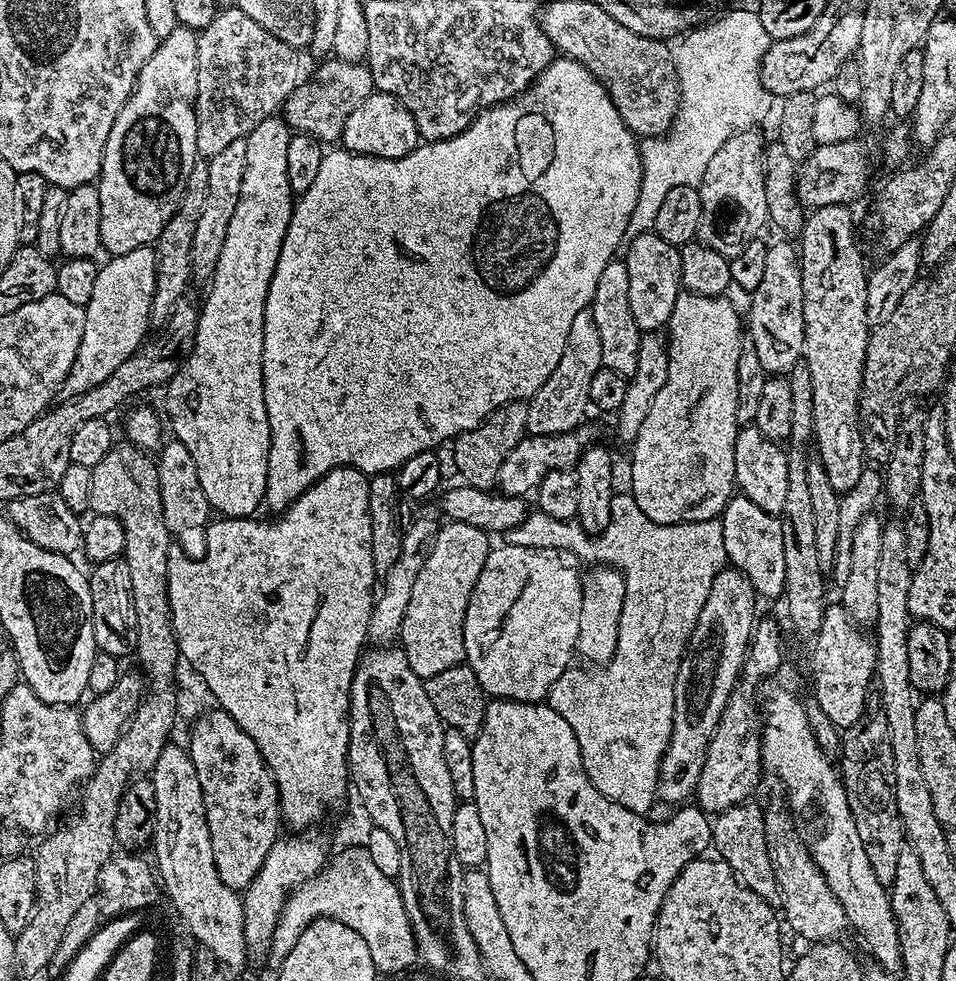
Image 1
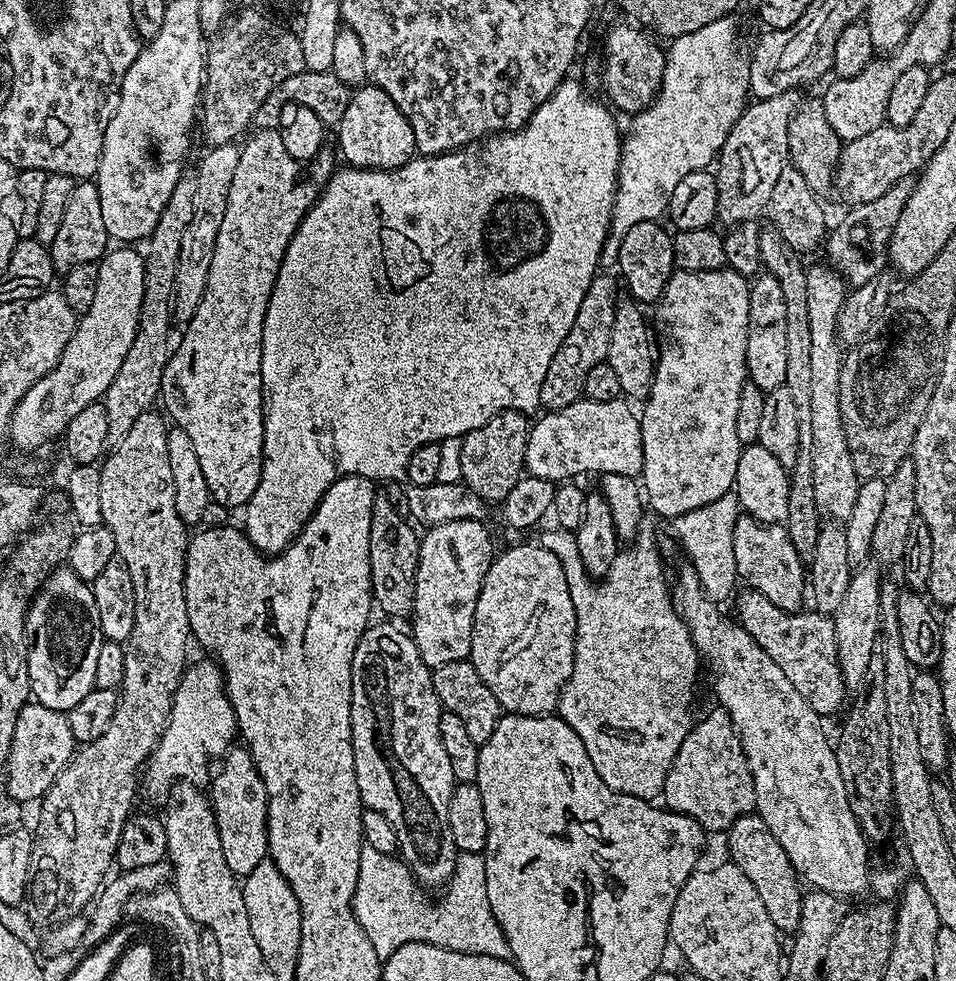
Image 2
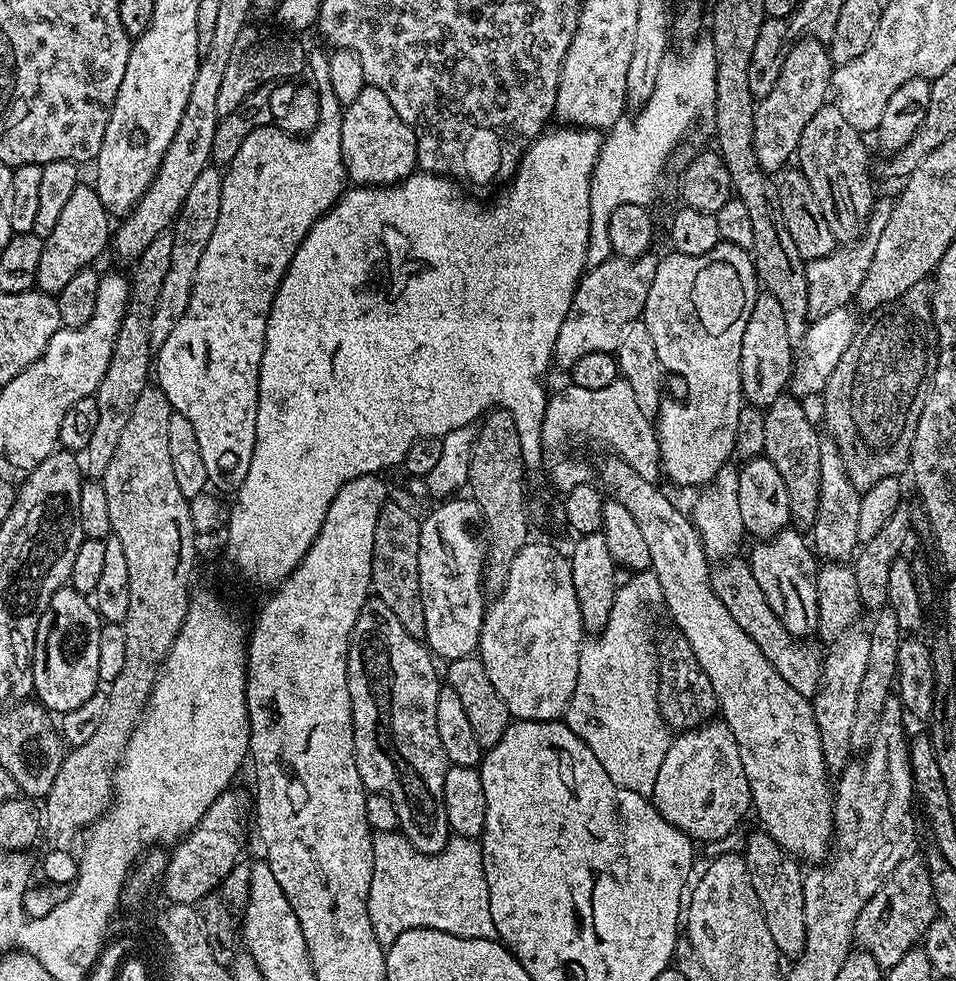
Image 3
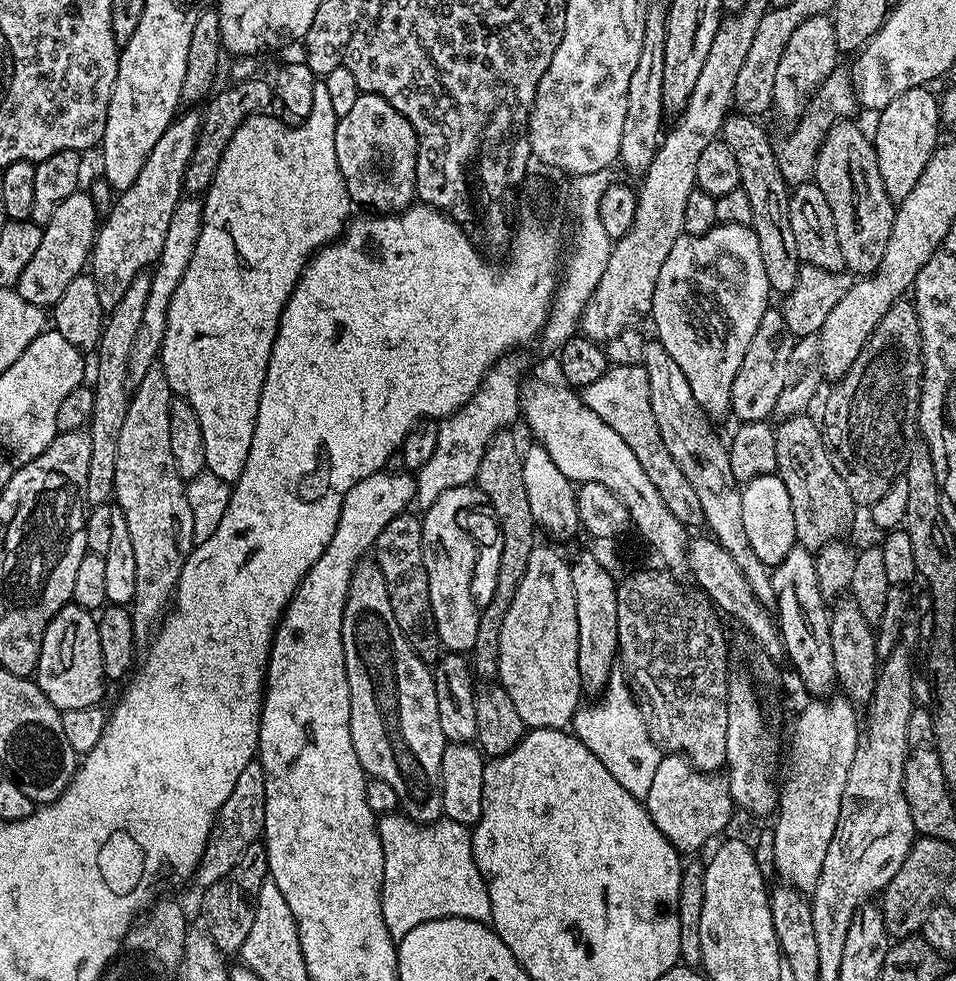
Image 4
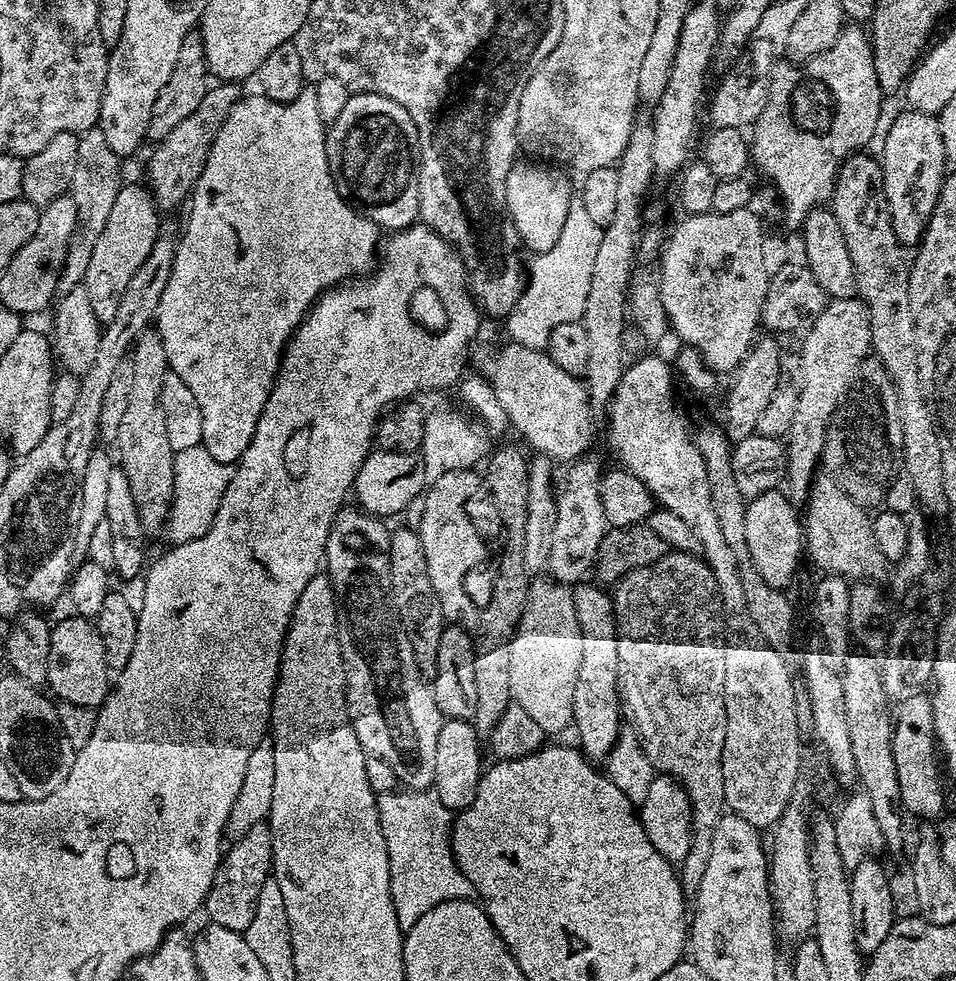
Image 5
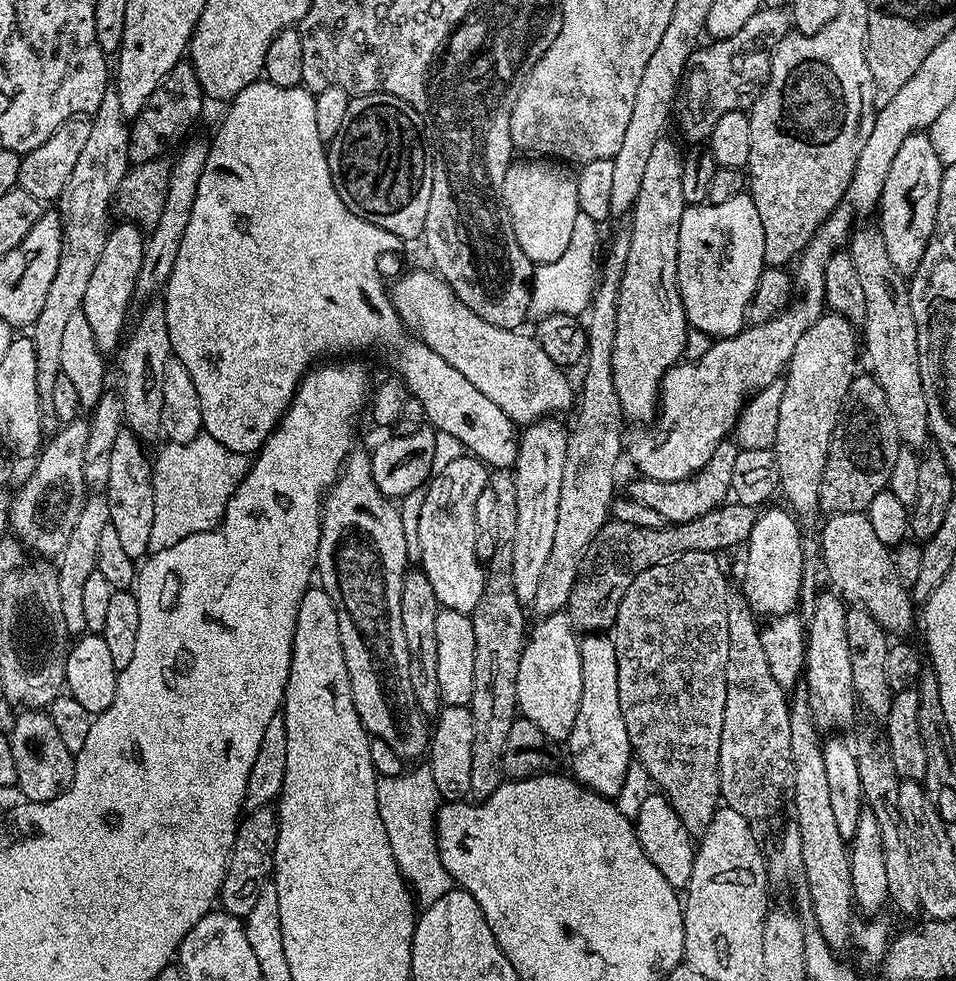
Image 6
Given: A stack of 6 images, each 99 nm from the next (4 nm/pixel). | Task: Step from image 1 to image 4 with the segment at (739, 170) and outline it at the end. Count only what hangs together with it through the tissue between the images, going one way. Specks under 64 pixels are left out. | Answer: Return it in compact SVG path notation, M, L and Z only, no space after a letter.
M831 15L806 18L806 22L802 22L794 34L790 34L790 42L786 42L786 50L782 50L778 71L774 74L774 112L789 122L799 120L812 95L823 86L826 78L837 71L836 59L841 59L841 56L838 42L835 41Z

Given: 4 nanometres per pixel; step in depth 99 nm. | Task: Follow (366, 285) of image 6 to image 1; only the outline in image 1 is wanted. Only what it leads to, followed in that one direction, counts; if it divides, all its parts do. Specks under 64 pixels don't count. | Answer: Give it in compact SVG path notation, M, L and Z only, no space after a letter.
M273 114L266 117L250 134L244 137L246 142L246 174L242 174L242 194L238 198L238 207L234 209L234 218L230 218L230 226L226 228L226 242L222 242L222 254L218 258L218 266L214 270L212 279L207 285L208 297L204 304L199 305L200 317L196 327L194 346L190 354L184 359L184 365L174 374L174 378L168 381L164 396L164 408L166 420L172 423L171 435L190 450L194 457L194 466L198 466L198 482L202 482L202 494L206 494L209 509L213 513L224 518L252 518L264 504L266 494L266 470L270 458L270 418L266 414L266 402L264 401L264 379L262 378L262 350L264 349L264 319L266 318L266 294L270 290L270 278L274 278L274 266L278 266L278 254L282 250L282 238L286 238L286 230L290 226L290 218L294 207L294 193L290 186L290 178L286 178L286 146L290 146L290 138L293 133L288 123L279 115Z

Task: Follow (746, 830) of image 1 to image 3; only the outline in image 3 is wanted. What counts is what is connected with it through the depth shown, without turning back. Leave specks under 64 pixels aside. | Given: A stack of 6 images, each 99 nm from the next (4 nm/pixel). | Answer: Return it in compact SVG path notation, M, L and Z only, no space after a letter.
M756 830L749 838L748 845L742 849L742 855L752 879L754 894L766 918L770 938L774 938L774 946L779 950L781 957L801 956L806 946L805 873L800 872L801 865L797 857L789 854L769 832L763 830Z

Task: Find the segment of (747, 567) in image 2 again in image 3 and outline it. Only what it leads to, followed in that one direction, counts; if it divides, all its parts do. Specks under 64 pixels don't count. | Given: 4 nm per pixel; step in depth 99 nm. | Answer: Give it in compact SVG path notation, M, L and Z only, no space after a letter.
M789 526L777 536L764 538L750 555L752 573L758 586L762 586L762 594L774 610L774 614L786 626L791 636L797 638L812 638L817 635L818 626L818 586L816 585L817 557L804 540L795 532L795 527Z

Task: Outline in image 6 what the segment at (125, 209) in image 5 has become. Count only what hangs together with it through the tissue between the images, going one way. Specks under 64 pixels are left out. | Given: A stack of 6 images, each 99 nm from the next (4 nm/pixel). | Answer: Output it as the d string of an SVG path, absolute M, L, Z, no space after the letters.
M120 222L117 228L115 225L108 233L102 246L102 258L98 258L98 266L94 266L94 274L86 285L82 311L90 322L98 350L105 354L115 353L125 339L126 325L129 323L128 304L133 303L132 295L138 270L142 266L145 239L145 233L135 223Z

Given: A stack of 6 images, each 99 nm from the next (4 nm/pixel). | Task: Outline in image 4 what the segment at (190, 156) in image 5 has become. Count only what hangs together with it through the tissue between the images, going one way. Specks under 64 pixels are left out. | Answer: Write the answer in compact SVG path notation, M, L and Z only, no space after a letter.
M260 79L235 81L230 84L230 88L224 88L220 93L217 91L207 101L208 106L205 109L203 107L198 142L190 158L190 166L184 175L182 188L185 193L203 194L208 191L210 182L218 170L218 162L222 162L222 154L226 154L226 146L230 146L230 138L234 138L234 130L238 130L238 126L246 122L248 116L263 113L267 109L264 107L273 103L273 85L269 81L267 84L266 81Z

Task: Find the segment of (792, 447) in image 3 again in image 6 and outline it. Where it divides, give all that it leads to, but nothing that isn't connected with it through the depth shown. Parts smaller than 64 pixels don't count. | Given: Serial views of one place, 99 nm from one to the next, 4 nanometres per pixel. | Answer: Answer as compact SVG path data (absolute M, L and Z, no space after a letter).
M838 512L827 517L828 521L824 524L824 529L818 534L820 543L820 559L822 561L823 571L826 573L826 580L829 580L831 587L849 605L857 609L864 609L869 612L870 617L878 622L885 631L896 638L904 638L912 627L917 627L918 612L914 607L911 591L902 586L901 579L898 576L898 570L895 568L895 558L893 549L887 548L876 535L870 526L867 515L863 512Z

